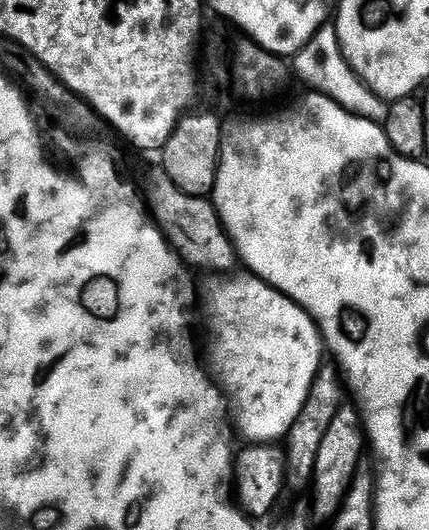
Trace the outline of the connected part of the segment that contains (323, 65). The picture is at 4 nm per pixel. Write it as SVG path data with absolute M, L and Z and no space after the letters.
M328 24L319 29L293 56L293 74L300 78L307 85L307 88L314 88L316 91L328 94L341 108L345 108L350 114L356 114L362 118L372 118L380 124L386 123L387 107L389 103L377 92L373 92L357 76L357 72L345 60L343 49L339 43L339 37L334 25Z

